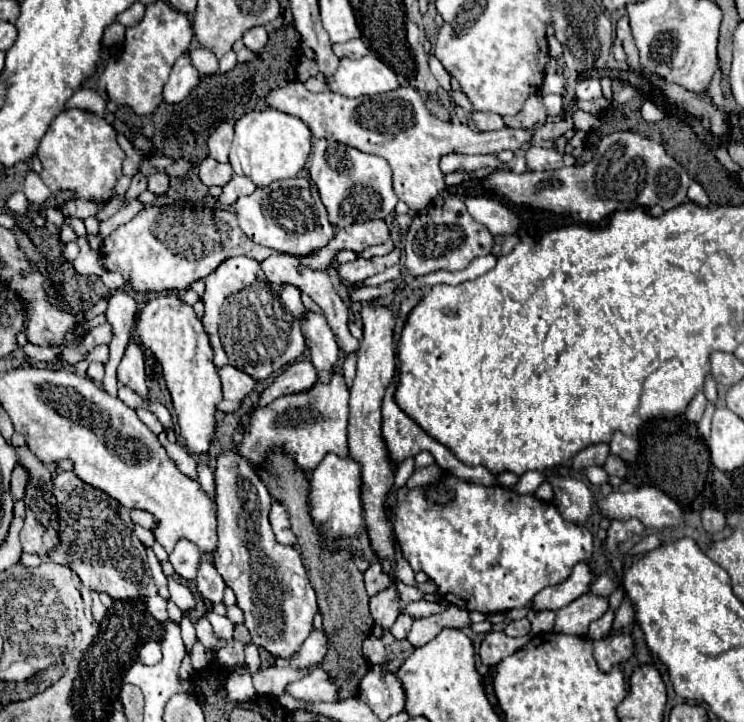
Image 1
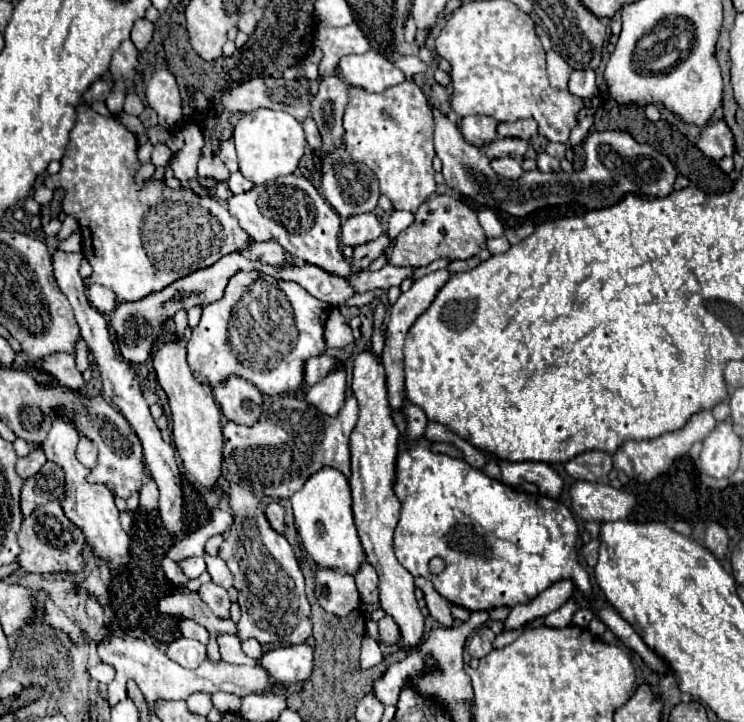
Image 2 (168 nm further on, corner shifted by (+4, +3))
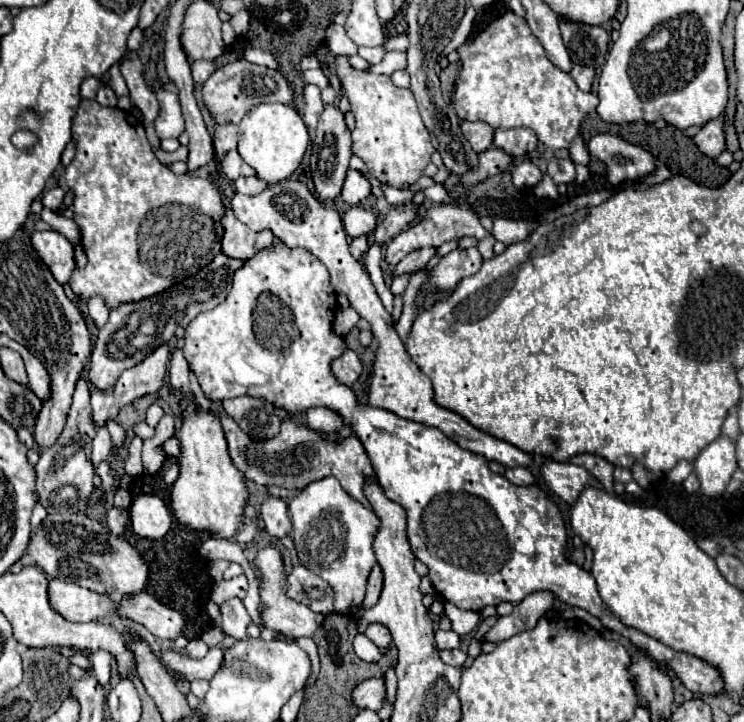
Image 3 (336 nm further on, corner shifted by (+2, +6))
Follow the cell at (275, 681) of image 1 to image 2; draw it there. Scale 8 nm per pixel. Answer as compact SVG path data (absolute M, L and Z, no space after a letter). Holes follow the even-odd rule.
M221 633L217 637L217 643L219 643L219 653L221 653L223 661L227 661L227 663L239 663L239 665L257 665L257 661L253 661L251 657L247 657L241 651L241 641L235 635Z

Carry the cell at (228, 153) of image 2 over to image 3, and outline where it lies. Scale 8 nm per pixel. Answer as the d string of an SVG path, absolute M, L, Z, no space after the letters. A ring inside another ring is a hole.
M237 150L227 152L227 156L223 158L221 166L223 166L225 176L231 178L231 180L235 180L235 178L239 178L239 176L253 176L253 174L255 174L255 170L253 170L249 164L243 162L243 158L239 156Z

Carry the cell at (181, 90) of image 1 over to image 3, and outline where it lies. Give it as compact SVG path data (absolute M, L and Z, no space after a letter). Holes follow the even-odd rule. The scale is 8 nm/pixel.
M159 88L157 90L157 100L161 104L159 116L155 120L157 136L159 138L179 138L179 134L185 130L179 96L165 90L165 88Z

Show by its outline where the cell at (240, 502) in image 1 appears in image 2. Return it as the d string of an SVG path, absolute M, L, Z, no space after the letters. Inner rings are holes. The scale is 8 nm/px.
M231 485L229 503L233 507L235 523L221 545L221 559L231 569L239 591L239 605L243 617L239 625L239 639L259 639L261 645L299 645L311 637L311 607L305 597L305 583L295 553L285 537L271 529L259 509L259 501L243 485Z

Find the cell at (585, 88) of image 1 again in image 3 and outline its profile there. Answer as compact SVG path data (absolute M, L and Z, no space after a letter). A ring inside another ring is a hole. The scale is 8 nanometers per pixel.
M573 66L571 70L571 78L575 80L575 84L583 90L583 92L591 92L593 80L595 80L595 70L589 66Z

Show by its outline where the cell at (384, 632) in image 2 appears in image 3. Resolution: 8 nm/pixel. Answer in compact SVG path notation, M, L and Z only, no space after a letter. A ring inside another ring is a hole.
M369 624L367 630L365 630L365 636L367 636L371 642L375 642L379 648L387 648L387 646L393 642L389 628L383 626L383 624Z

